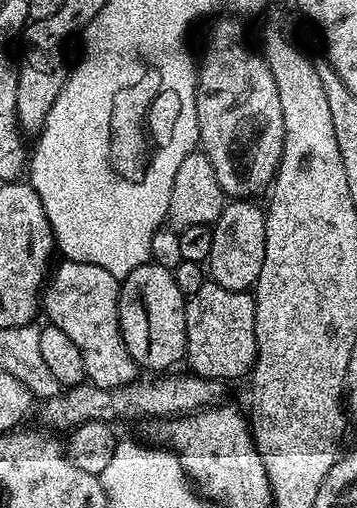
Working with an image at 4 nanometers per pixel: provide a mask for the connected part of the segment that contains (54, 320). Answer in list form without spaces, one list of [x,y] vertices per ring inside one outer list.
[[[65,260],[59,261],[59,266],[53,267],[52,273],[49,275],[48,281],[42,291],[42,297],[40,299],[41,309],[44,314],[47,314],[49,325],[60,328],[60,332],[65,332],[66,335],[73,340],[76,344],[76,348],[80,348],[80,356],[84,360],[84,372],[86,373],[85,381],[92,386],[99,386],[100,388],[116,388],[117,386],[126,386],[130,382],[135,381],[139,377],[140,368],[132,360],[132,356],[128,352],[128,348],[124,344],[122,339],[122,333],[120,332],[120,324],[118,323],[118,291],[120,289],[119,279],[112,276],[112,272],[104,272],[104,268],[96,268],[96,264],[80,264],[79,262],[68,262]]]

